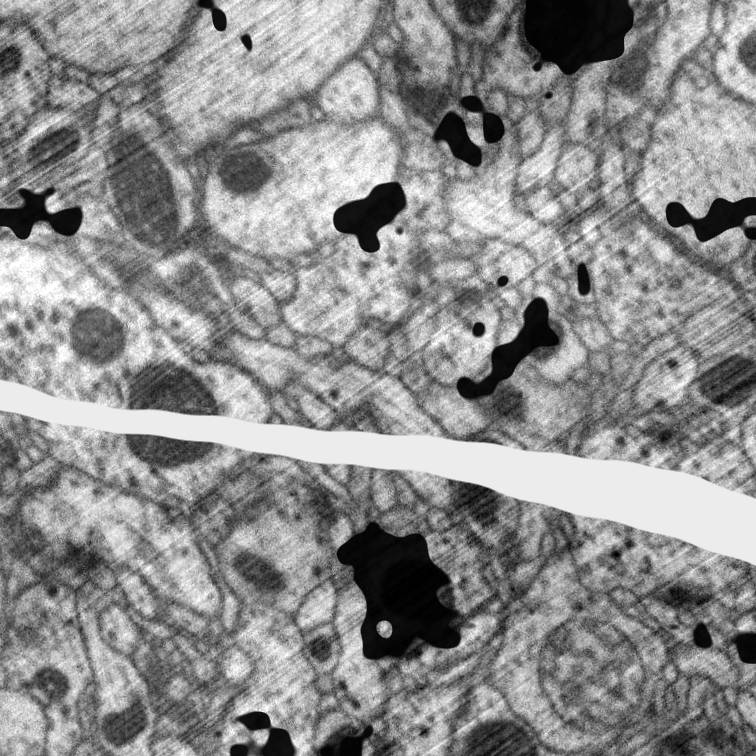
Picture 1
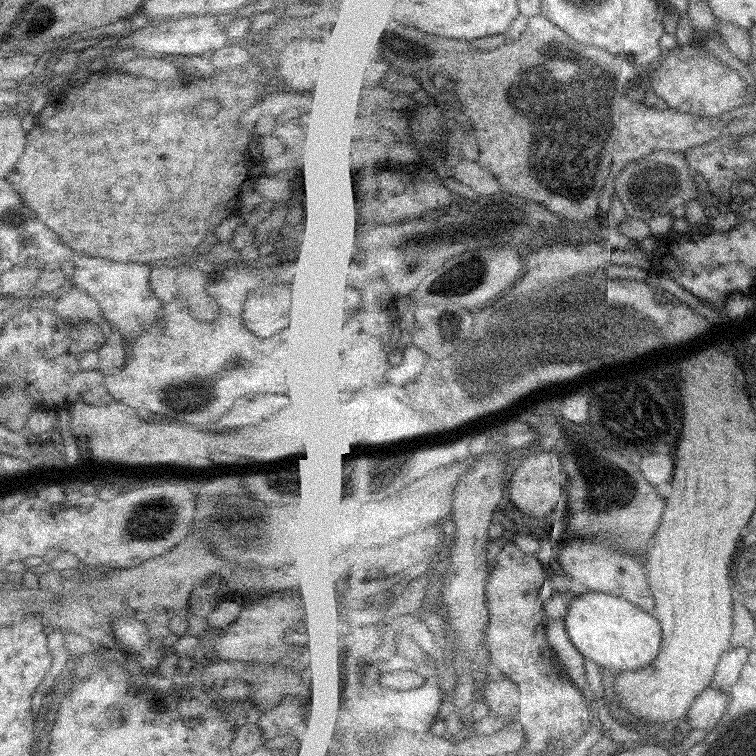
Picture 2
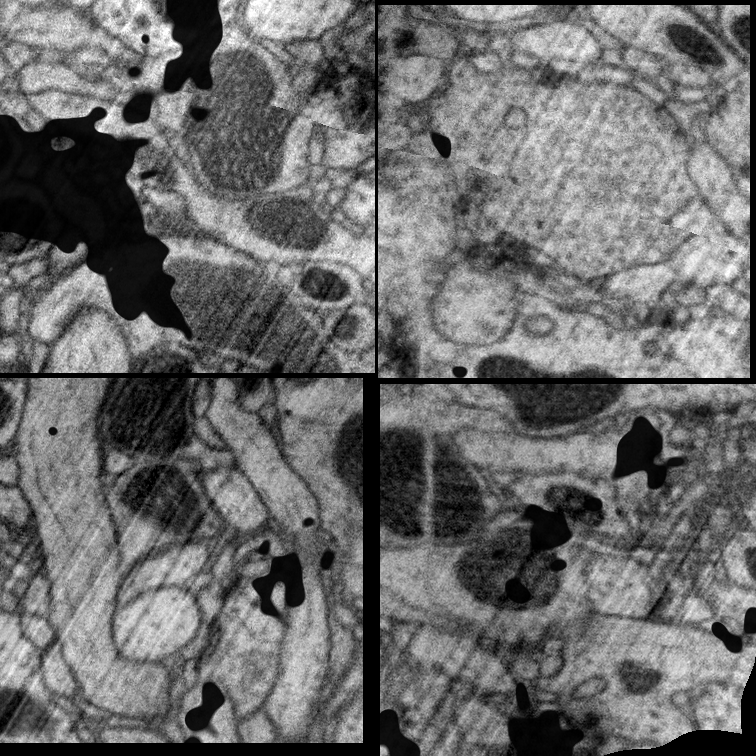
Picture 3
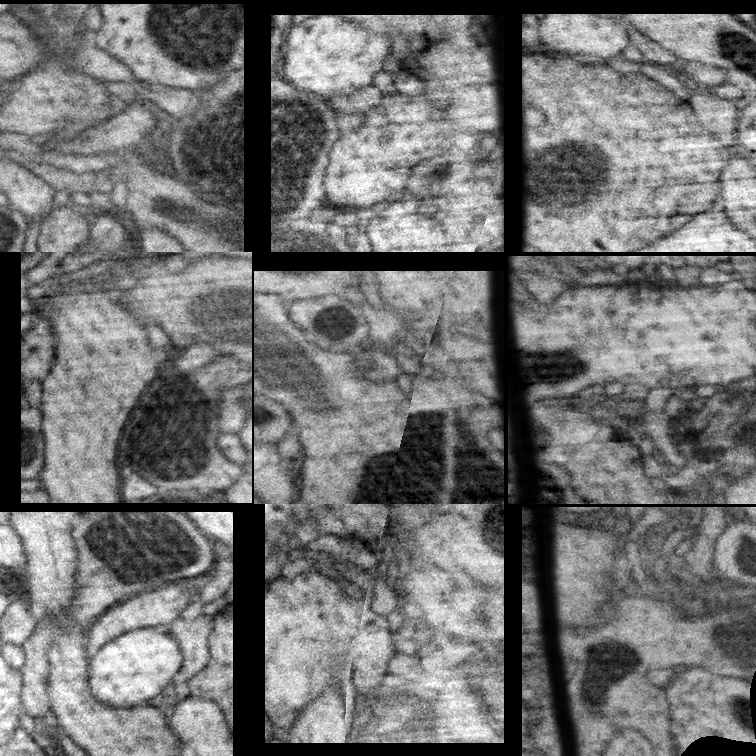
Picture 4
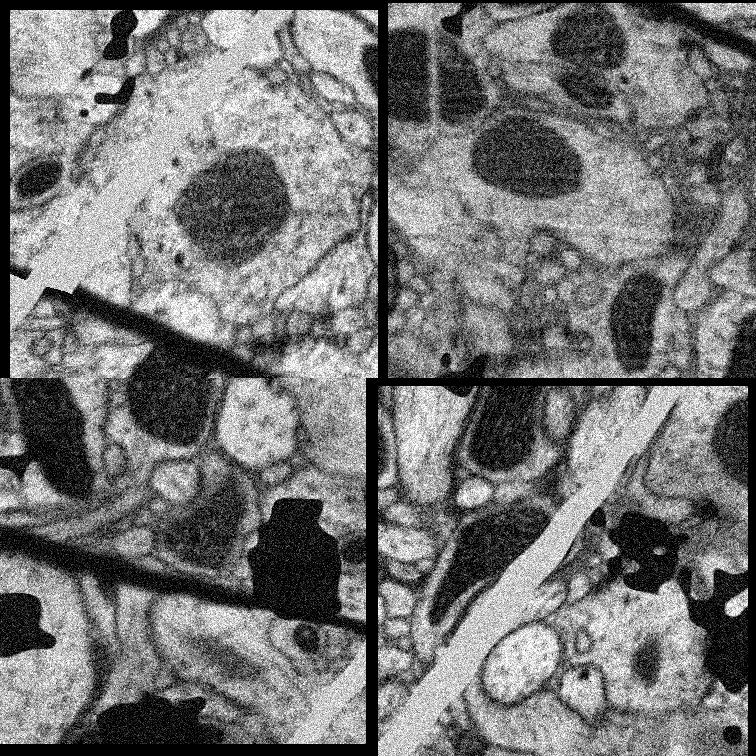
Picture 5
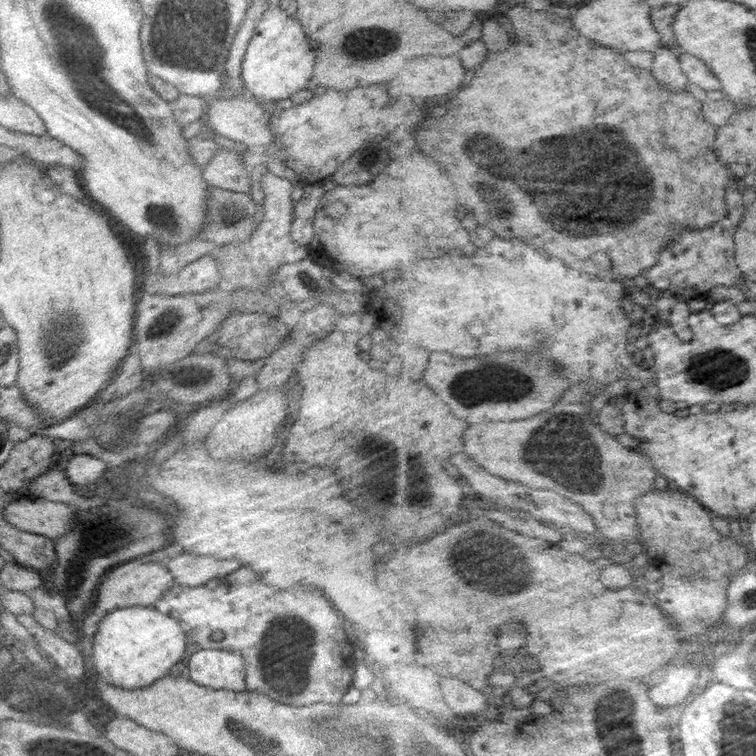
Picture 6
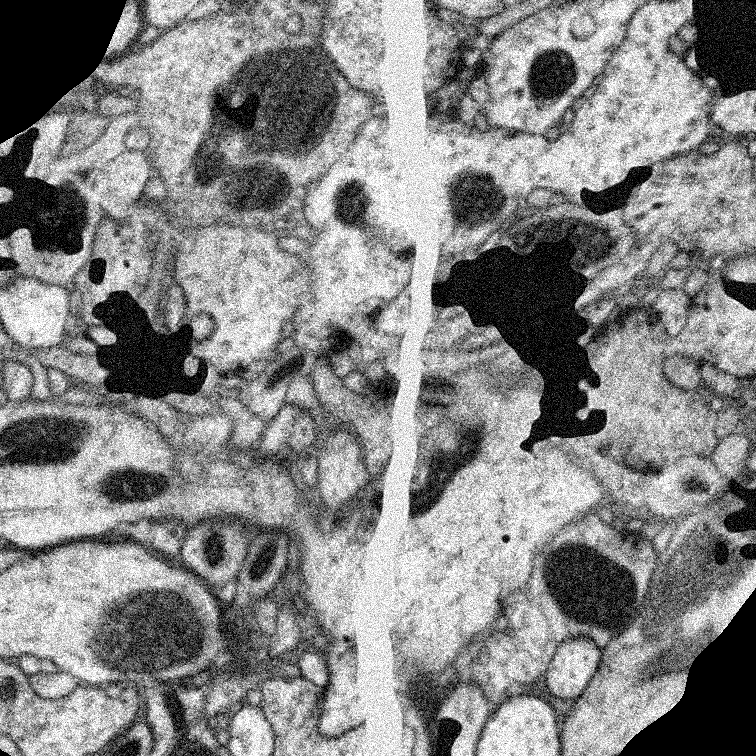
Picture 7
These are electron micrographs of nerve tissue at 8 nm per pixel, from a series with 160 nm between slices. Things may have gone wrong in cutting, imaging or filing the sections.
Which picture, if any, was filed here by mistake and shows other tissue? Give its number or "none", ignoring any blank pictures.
1

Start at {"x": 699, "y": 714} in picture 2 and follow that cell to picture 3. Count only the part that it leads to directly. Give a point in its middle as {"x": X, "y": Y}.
{"x": 57, "y": 676}

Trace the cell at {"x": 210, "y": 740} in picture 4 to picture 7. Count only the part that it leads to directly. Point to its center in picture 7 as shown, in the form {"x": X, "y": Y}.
{"x": 572, "y": 668}

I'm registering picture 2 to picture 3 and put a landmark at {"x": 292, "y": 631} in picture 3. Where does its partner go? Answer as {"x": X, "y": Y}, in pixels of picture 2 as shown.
{"x": 478, "y": 606}

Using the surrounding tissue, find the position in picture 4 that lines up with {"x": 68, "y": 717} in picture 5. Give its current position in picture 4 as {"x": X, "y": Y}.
{"x": 141, "y": 386}

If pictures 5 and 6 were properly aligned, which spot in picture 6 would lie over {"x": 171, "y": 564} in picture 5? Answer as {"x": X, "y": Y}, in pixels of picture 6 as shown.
{"x": 207, "y": 178}

